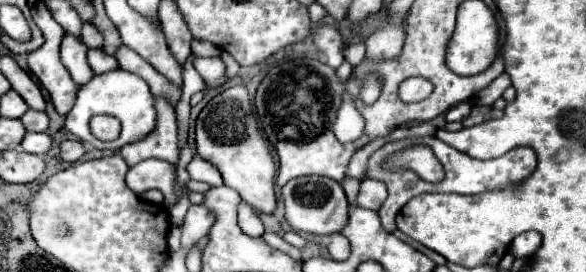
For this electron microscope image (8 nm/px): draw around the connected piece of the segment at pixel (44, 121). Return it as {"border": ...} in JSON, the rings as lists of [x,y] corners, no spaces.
{"border":[[[29,108],[23,116],[21,116],[21,122],[23,126],[29,130],[29,132],[45,132],[47,126],[49,126],[49,118],[45,112],[39,112],[39,110],[33,110]]]}

